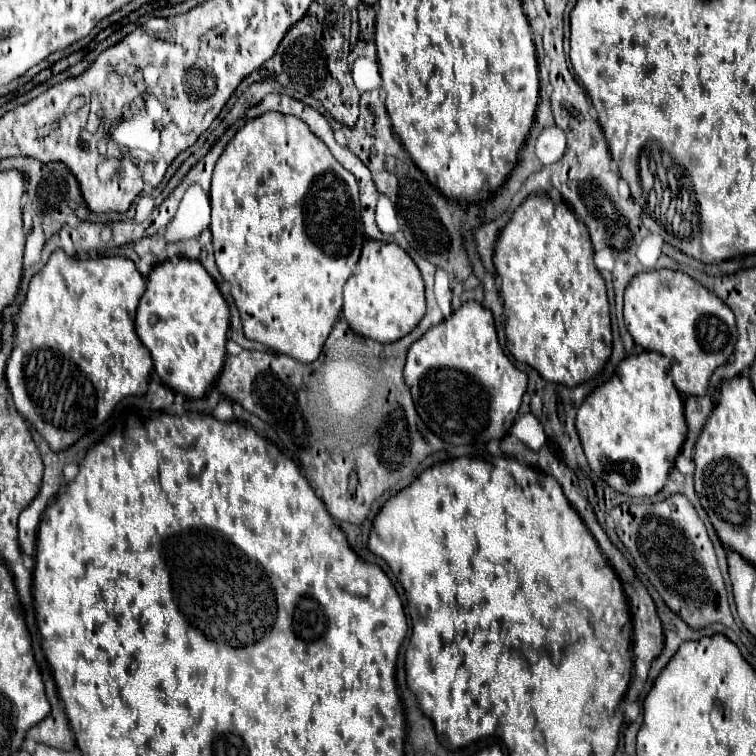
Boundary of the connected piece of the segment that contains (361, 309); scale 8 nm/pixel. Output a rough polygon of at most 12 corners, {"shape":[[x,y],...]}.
{"shape":[[366,241],[342,287],[362,337],[392,343],[426,311],[422,275],[396,243]]}

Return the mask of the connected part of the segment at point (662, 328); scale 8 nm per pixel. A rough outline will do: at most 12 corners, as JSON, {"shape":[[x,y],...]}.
{"shape":[[682,271],[638,273],[624,323],[704,395],[734,313]]}

